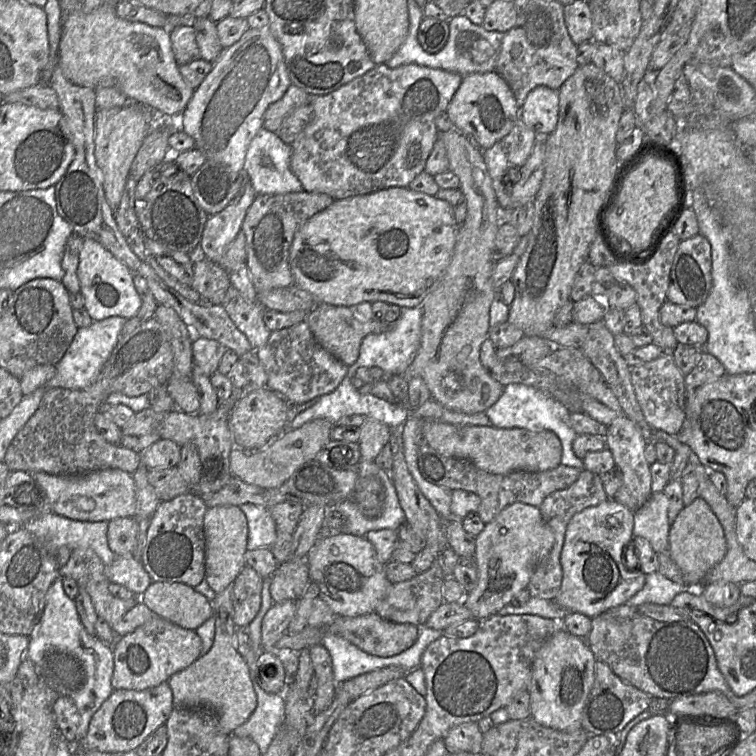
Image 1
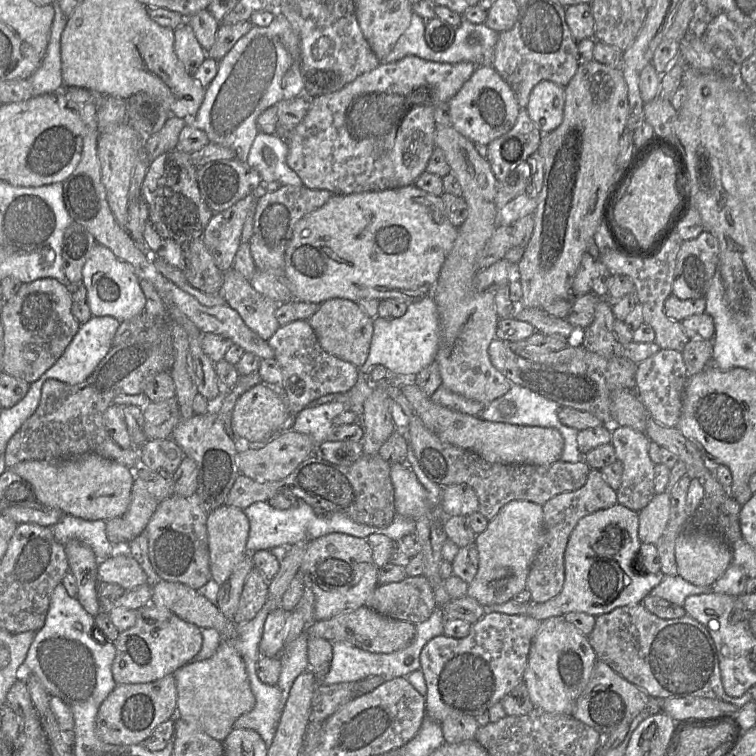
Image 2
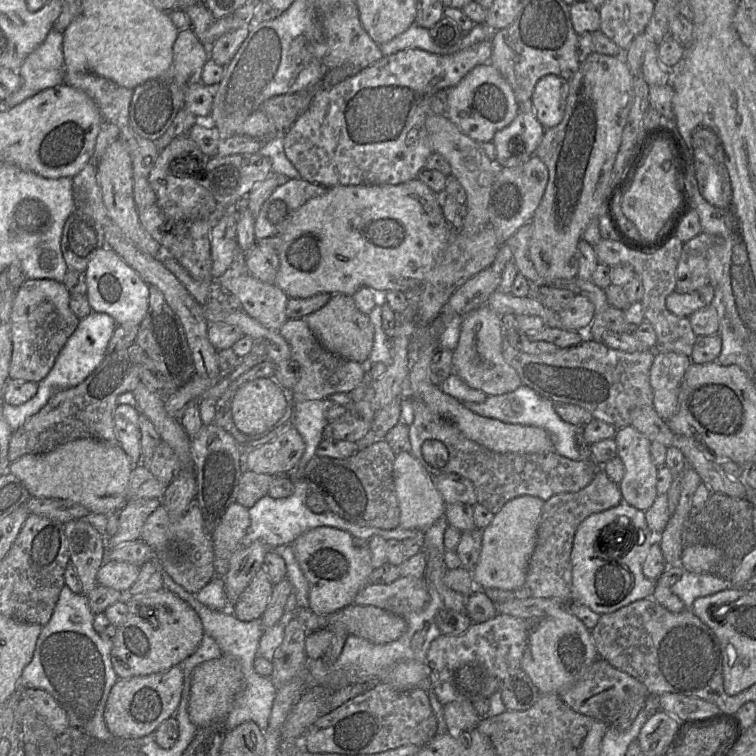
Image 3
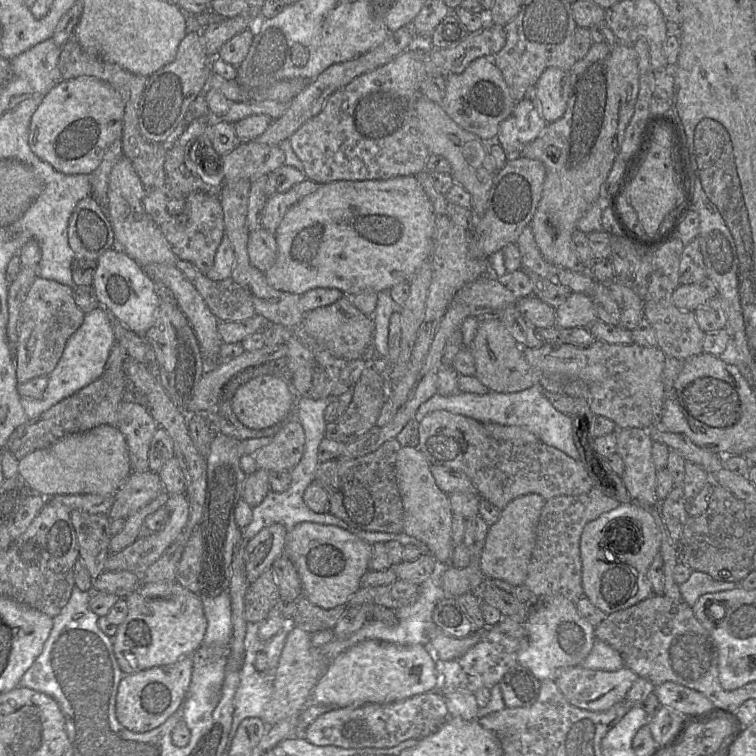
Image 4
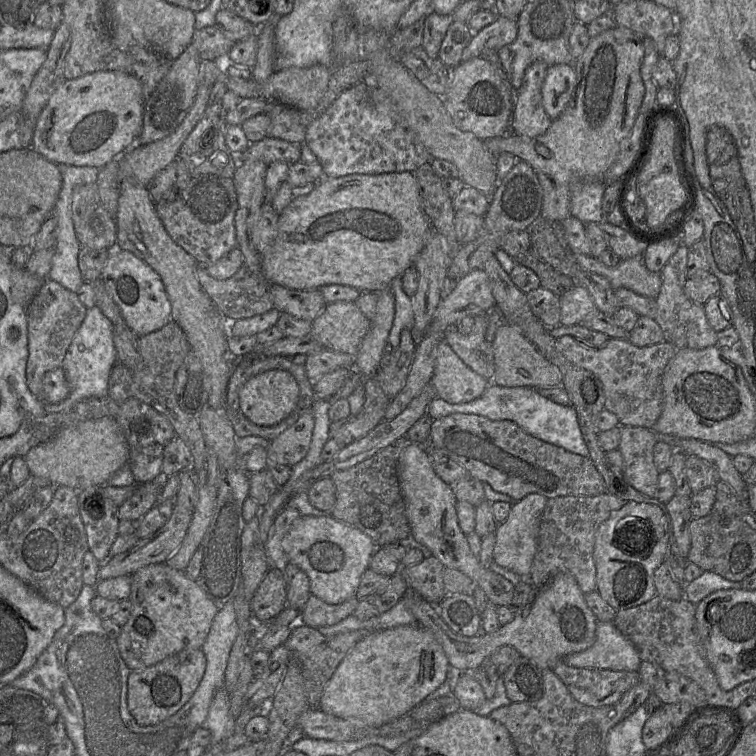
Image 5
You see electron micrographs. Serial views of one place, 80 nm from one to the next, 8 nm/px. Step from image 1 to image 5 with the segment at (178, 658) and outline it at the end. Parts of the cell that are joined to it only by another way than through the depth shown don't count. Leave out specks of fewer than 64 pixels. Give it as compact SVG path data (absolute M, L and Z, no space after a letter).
M165 562L143 567L131 578L128 600L132 610L116 640L121 657L131 671L150 667L183 650L202 647L220 607L207 597L197 581Z

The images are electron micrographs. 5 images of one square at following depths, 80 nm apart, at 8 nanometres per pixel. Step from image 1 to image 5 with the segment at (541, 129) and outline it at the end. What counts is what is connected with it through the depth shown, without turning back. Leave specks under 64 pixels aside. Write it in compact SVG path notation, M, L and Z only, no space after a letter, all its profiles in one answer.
M573 64L549 66L541 87L542 105L551 120L557 119L567 107L576 85Z

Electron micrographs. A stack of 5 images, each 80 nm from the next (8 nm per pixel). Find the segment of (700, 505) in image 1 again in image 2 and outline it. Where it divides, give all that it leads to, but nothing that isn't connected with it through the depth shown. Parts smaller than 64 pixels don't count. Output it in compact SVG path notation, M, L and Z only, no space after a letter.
M684 531L675 543L678 575L695 585L711 587L731 565L730 547L715 536Z

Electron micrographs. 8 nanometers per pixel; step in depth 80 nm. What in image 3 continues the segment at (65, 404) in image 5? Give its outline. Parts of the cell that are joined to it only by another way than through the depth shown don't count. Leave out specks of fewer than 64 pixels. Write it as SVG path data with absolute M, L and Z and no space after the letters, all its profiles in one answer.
M93 311L80 320L78 328L62 348L51 371L38 382L39 387L36 395L19 405L3 405L2 415L13 432L39 412L56 392L79 385L101 364L116 326L115 320L107 313Z

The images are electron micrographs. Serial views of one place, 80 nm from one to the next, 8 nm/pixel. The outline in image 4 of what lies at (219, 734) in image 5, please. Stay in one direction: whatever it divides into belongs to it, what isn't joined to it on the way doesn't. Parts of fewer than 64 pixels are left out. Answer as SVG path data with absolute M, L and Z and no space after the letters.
M201 645L191 656L193 658L191 683L182 707L183 720L191 733L191 744L196 746L200 738L211 728L213 712L222 697L222 687L228 658L226 655L214 653L210 648L204 647L204 645Z

